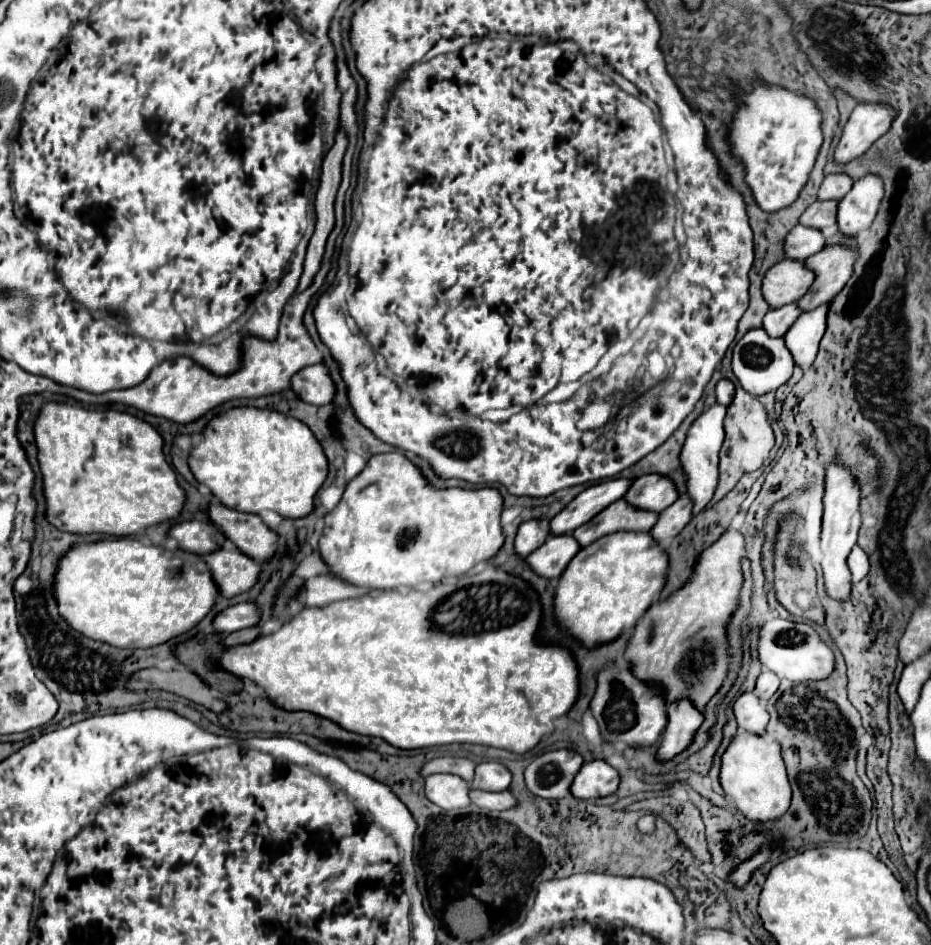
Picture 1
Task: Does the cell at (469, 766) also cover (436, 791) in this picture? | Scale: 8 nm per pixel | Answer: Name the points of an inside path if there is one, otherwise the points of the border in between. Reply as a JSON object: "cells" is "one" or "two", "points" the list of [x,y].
{"cells":"two","points":[[425,779],[429,775],[434,774],[453,774],[461,777],[461,779],[464,779],[468,784],[471,785]]}

